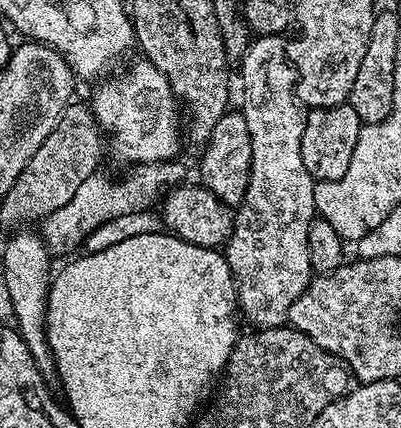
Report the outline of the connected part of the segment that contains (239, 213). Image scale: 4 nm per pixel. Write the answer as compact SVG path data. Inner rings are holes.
M281 34L254 37L239 61L241 82L245 85L239 113L247 120L247 132L251 132L251 176L247 192L236 207L233 230L223 246L223 253L233 273L240 313L246 314L257 328L282 325L289 317L291 304L299 300L315 274L309 259L309 225L317 214L313 195L315 179L303 165L301 151L306 111L297 101L297 74L289 63L287 42L283 39Z

